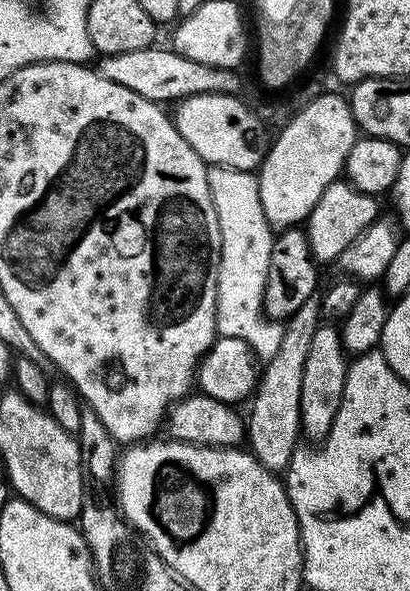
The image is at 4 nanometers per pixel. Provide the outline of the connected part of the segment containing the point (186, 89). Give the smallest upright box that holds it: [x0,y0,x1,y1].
[97,44,239,103]

